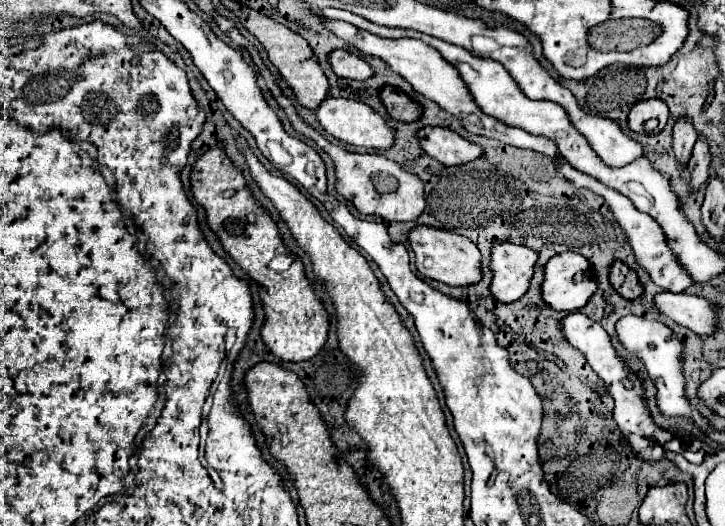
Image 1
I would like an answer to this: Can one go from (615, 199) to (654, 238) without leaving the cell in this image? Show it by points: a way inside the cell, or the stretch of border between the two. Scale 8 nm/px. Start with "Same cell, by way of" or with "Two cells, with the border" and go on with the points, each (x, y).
Same cell, by way of (637, 217)

